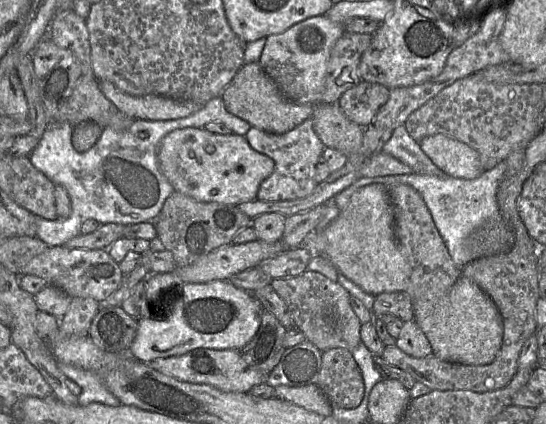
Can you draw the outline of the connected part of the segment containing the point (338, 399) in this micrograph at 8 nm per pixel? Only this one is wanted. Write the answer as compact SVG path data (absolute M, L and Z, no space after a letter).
M331 348L322 352L317 386L334 407L356 408L364 396L364 382L351 351Z

